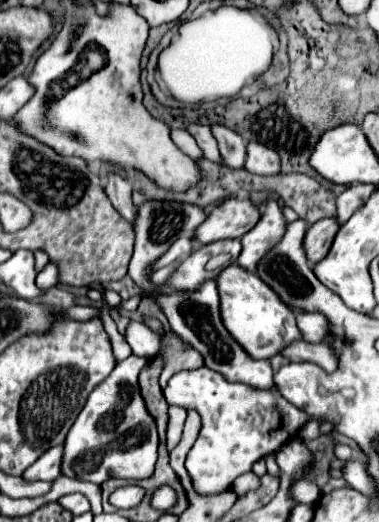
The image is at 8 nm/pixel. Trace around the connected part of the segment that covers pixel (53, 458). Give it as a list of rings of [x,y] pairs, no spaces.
[[[56,446],[48,452],[42,454],[42,458],[38,462],[34,462],[26,472],[24,478],[26,480],[54,480],[60,476],[60,466],[62,466],[62,448],[64,446]]]

